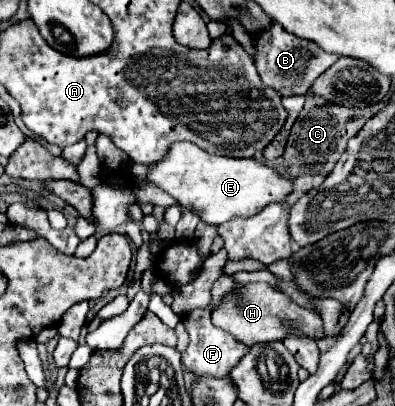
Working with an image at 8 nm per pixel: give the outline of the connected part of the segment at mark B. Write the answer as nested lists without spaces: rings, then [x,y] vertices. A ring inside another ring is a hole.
[[[272,22],[272,28],[268,28],[264,36],[250,36],[250,38],[254,42],[254,62],[262,82],[280,92],[280,96],[306,94],[312,82],[338,60],[336,54],[324,52],[318,44],[312,44],[310,40],[300,40],[300,36],[292,36],[276,22]]]

